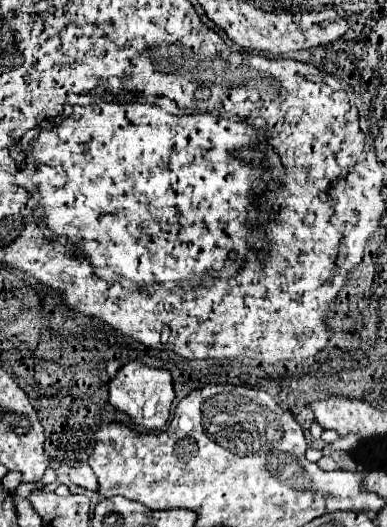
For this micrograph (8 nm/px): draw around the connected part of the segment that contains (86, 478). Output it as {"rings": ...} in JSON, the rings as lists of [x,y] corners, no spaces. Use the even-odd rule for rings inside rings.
{"rings":[[[80,464],[78,466],[73,466],[69,471],[70,480],[79,485],[79,487],[85,487],[89,491],[97,491],[99,485],[97,485],[97,477],[95,476],[92,469],[88,464]]]}

